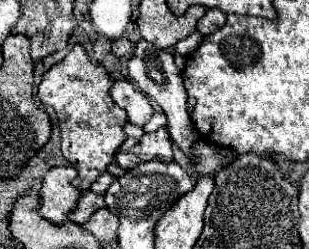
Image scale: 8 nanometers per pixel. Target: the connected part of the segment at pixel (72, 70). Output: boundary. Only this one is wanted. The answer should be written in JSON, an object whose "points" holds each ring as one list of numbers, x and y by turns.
{"points":[[74,45,74,49,60,63,42,75,42,83,38,85,38,99,44,105,54,107,58,115,62,155,78,171,74,187,80,191,88,191,90,185,106,171,106,167,114,161,118,147,126,139,122,125,128,117,120,111,120,107,116,107,116,103,112,103,108,95,108,87,112,87,112,83,114,81,100,65,88,61,84,47]]}

